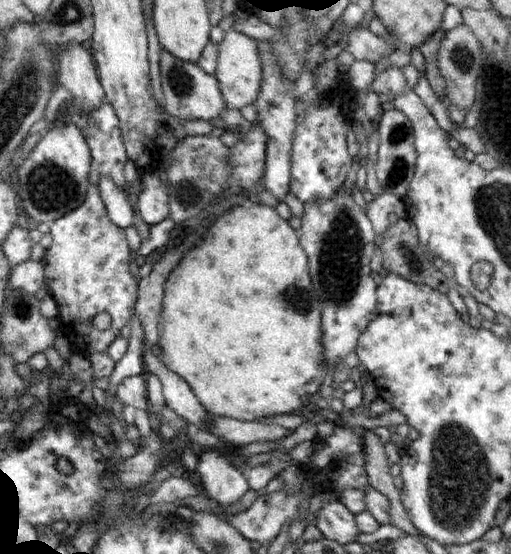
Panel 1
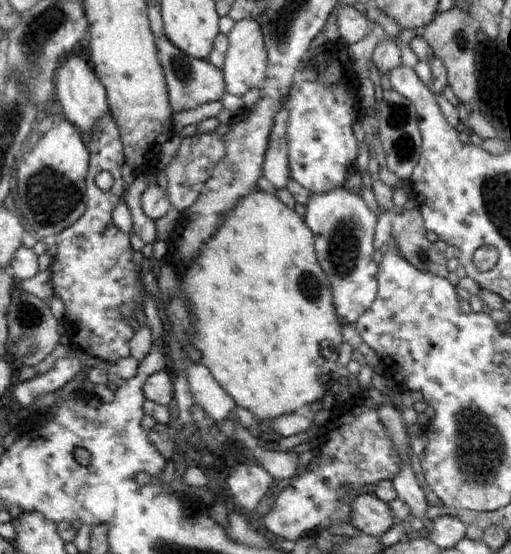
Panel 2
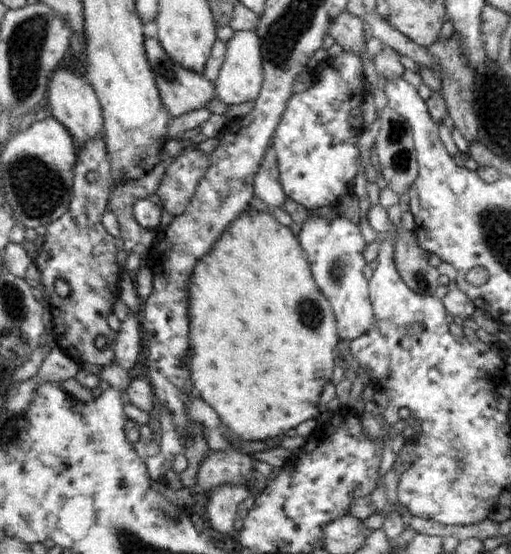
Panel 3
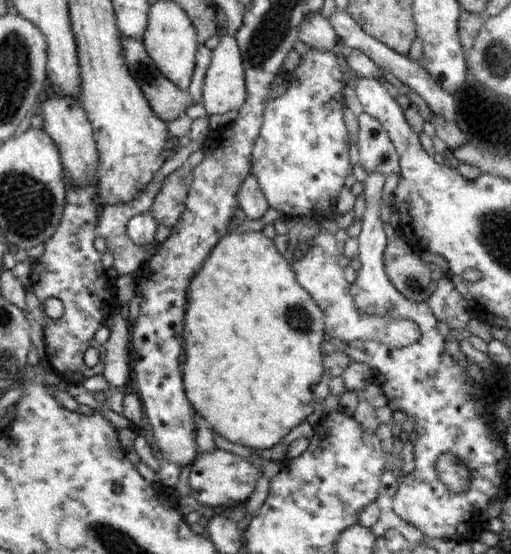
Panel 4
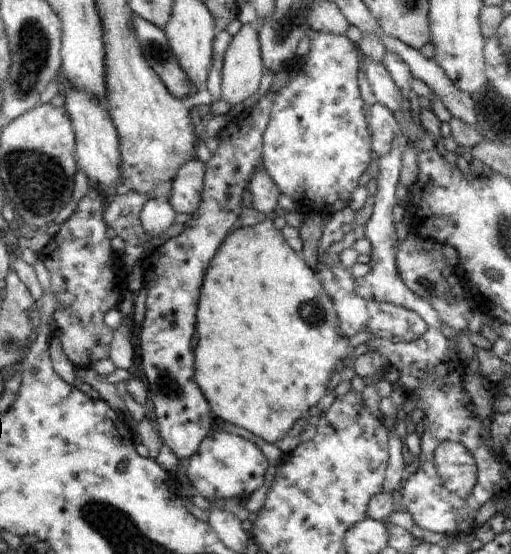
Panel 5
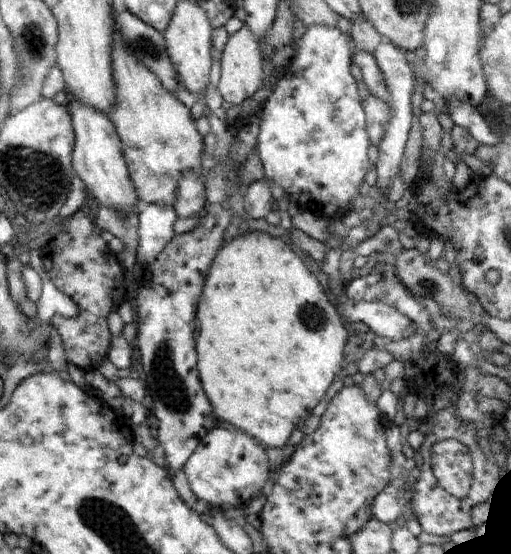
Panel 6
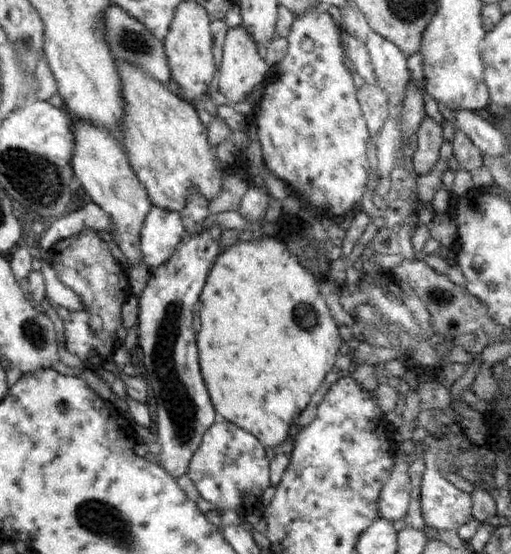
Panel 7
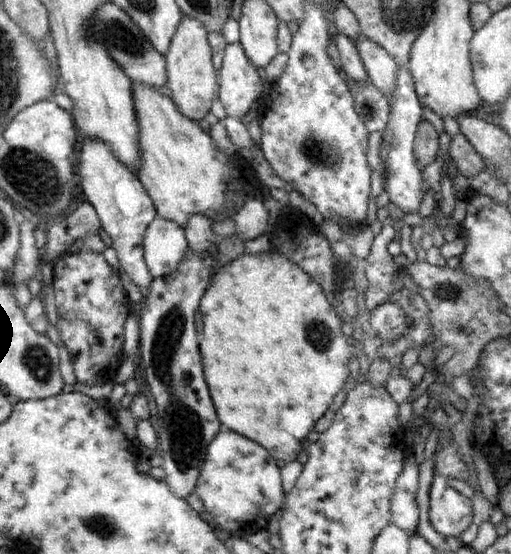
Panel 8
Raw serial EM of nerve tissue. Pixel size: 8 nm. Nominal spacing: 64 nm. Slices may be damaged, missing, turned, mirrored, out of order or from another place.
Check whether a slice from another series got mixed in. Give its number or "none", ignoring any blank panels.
none

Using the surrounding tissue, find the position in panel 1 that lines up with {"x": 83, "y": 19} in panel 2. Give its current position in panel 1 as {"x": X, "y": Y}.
{"x": 88, "y": 19}

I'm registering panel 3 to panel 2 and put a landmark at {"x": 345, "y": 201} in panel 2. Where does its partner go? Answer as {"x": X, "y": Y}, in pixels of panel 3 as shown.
{"x": 340, "y": 215}

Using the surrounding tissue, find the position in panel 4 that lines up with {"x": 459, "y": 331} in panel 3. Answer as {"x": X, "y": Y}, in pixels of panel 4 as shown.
{"x": 454, "y": 338}

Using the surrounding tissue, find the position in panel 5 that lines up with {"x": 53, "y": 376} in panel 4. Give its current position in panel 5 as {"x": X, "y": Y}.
{"x": 61, "y": 357}

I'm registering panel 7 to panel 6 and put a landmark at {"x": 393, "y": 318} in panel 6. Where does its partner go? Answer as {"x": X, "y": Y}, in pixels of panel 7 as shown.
{"x": 392, "y": 321}

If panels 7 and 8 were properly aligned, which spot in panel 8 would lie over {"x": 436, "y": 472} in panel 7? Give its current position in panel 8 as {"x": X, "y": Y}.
{"x": 440, "y": 477}

